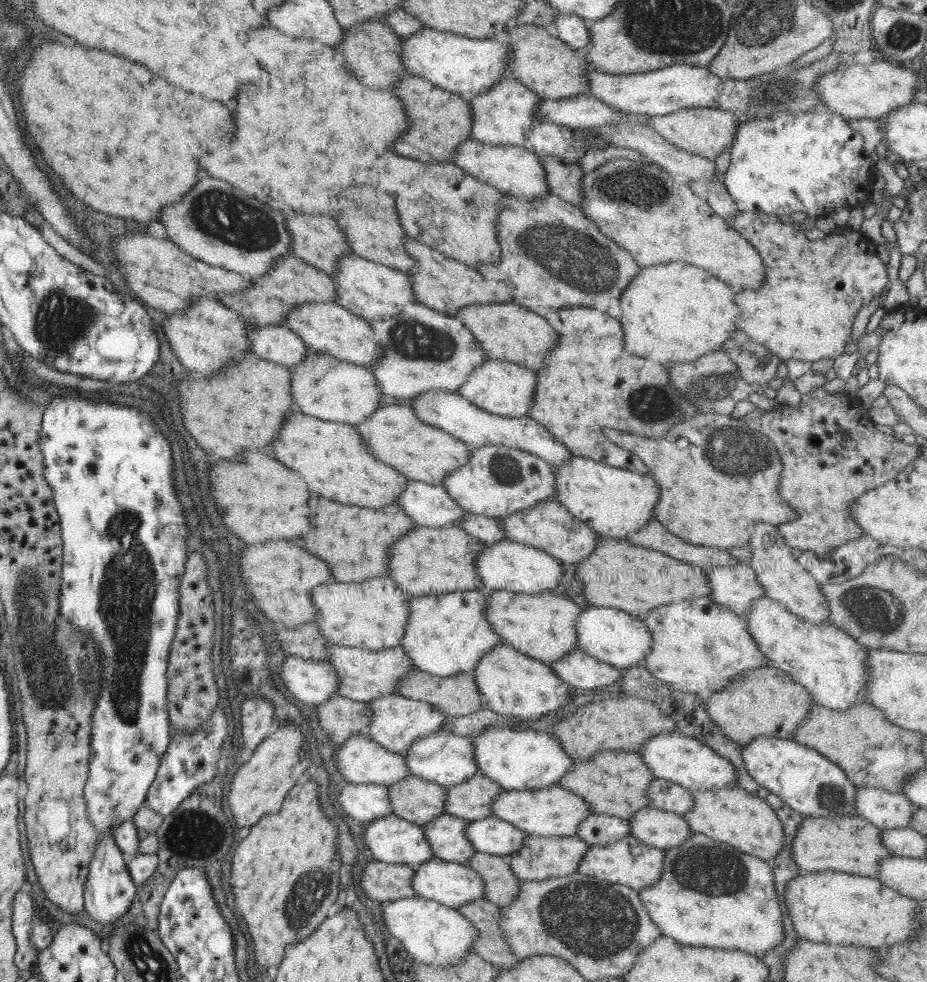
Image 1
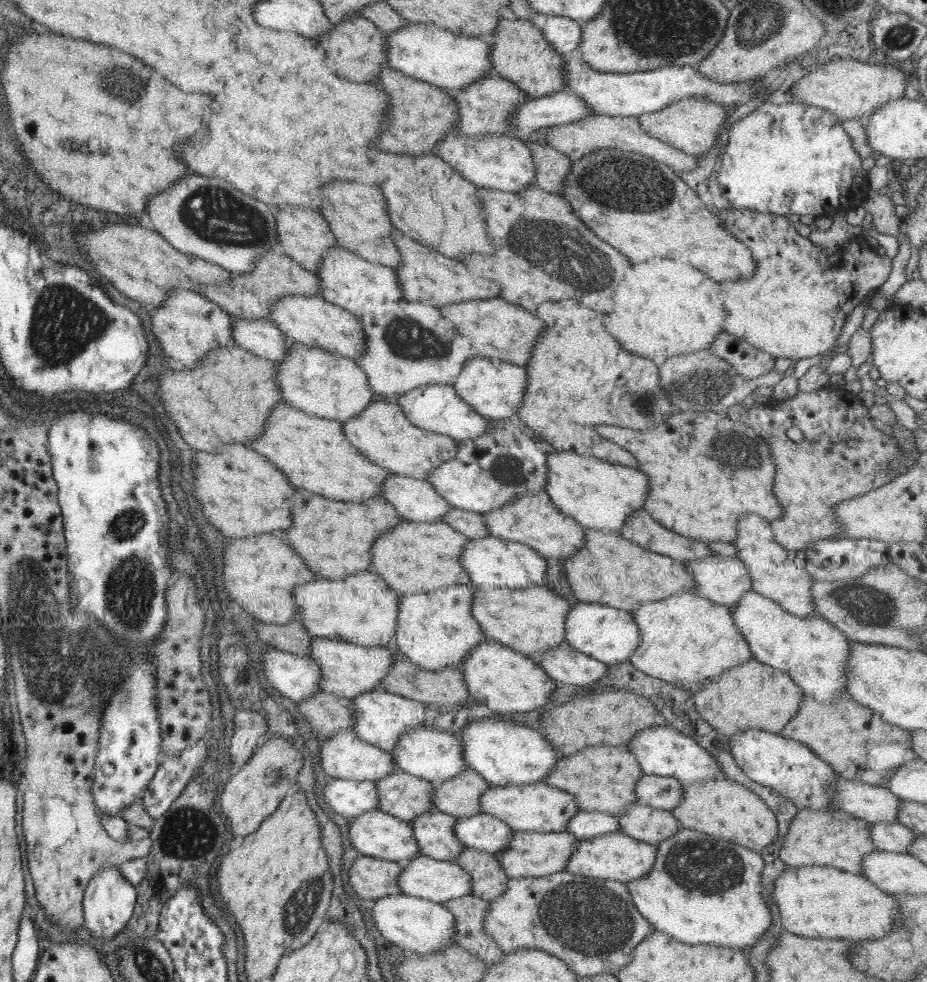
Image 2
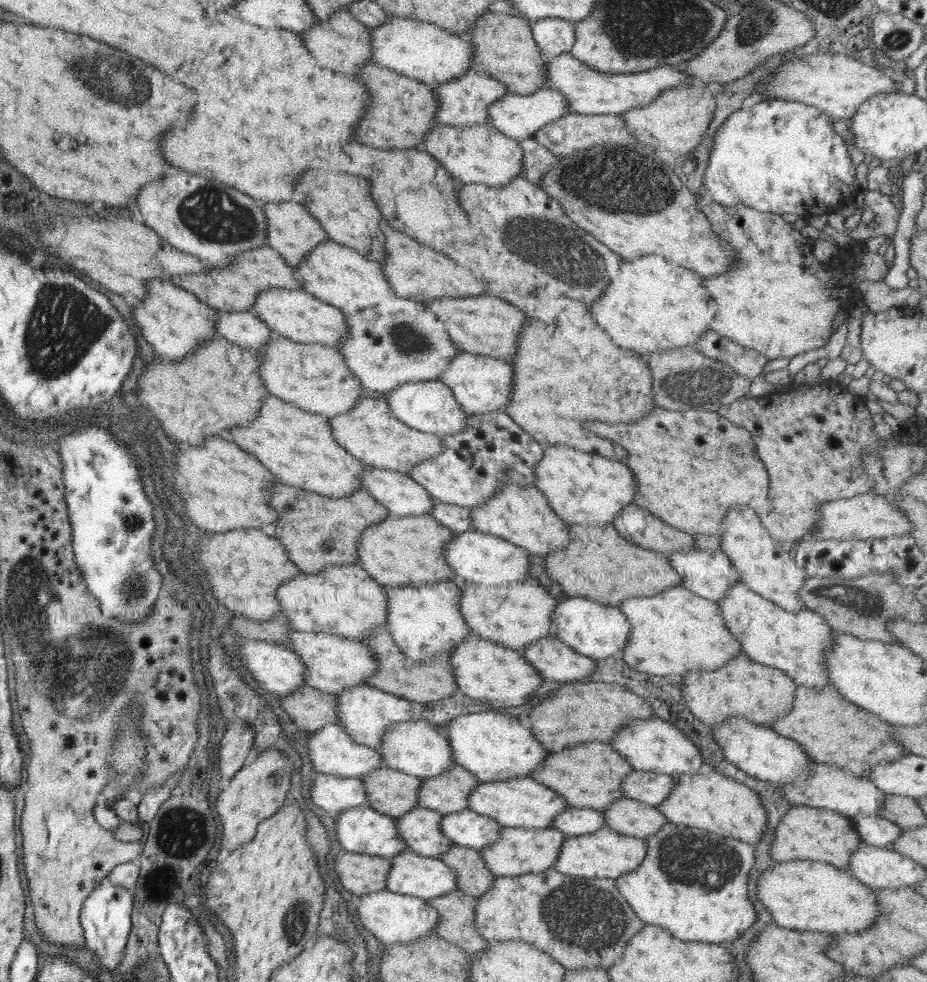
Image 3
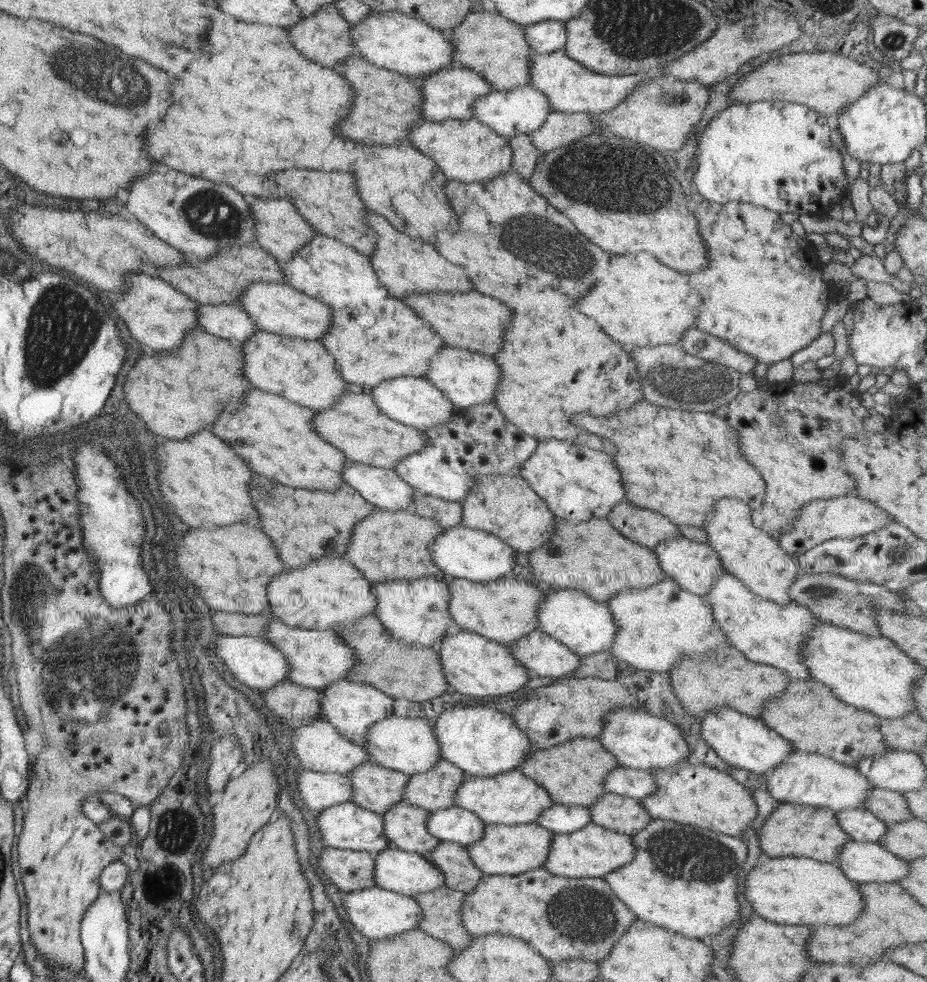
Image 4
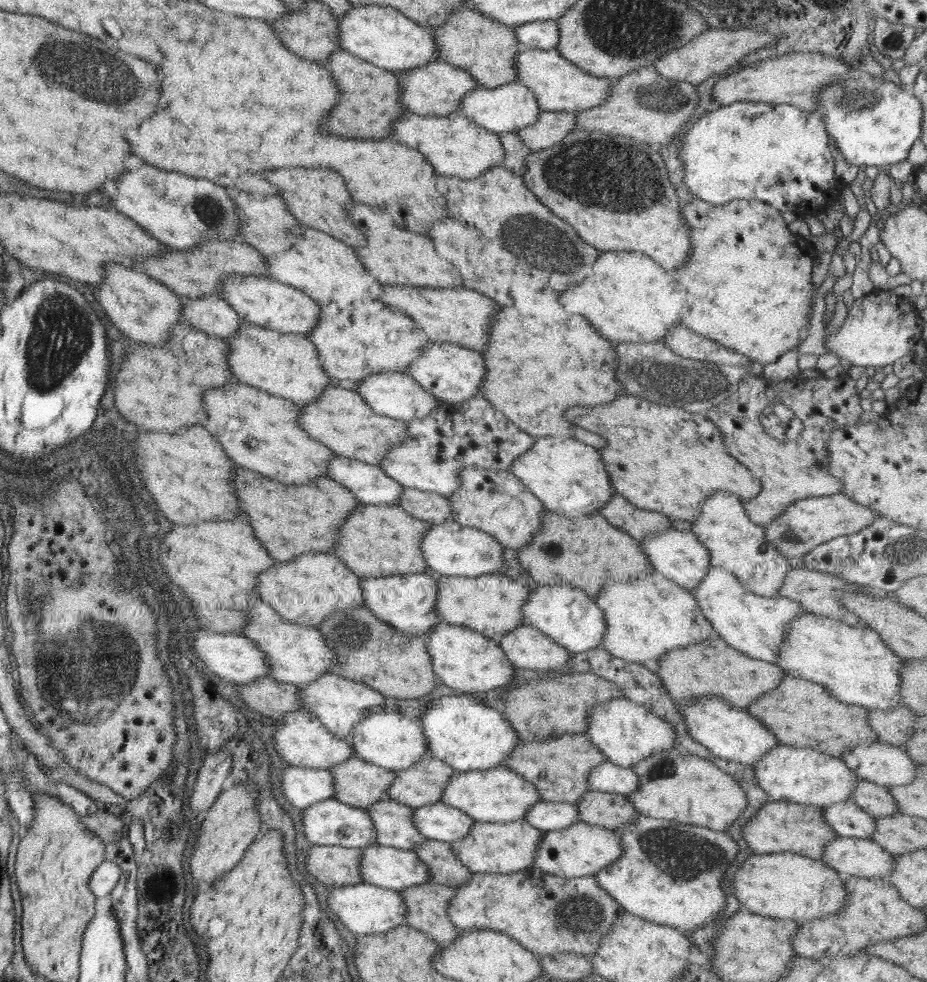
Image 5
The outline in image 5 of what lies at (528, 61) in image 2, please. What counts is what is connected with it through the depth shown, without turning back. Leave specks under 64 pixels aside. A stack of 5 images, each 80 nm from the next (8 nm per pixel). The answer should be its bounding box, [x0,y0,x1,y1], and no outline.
[434,6,521,89]

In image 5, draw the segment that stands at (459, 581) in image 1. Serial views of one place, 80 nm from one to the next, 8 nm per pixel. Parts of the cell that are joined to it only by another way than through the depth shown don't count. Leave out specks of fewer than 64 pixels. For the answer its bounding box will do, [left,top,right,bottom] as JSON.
[334,504,433,578]

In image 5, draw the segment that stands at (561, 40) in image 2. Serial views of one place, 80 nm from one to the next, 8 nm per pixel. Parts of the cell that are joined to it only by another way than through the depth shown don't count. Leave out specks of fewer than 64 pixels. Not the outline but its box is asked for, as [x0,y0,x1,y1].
[515,20,560,50]

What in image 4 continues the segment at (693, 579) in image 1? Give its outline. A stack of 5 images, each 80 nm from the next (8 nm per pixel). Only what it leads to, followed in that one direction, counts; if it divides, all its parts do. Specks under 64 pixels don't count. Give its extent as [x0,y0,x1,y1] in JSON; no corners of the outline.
[528,516,664,603]

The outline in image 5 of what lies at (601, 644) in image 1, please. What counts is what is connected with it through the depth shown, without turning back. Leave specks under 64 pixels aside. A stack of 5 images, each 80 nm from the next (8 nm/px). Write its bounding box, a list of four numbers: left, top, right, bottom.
[522,583,606,653]

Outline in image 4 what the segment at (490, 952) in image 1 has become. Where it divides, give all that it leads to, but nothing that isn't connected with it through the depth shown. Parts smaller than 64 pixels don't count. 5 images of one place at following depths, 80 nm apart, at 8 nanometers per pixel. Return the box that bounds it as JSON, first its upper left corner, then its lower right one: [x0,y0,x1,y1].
[412,885,474,950]

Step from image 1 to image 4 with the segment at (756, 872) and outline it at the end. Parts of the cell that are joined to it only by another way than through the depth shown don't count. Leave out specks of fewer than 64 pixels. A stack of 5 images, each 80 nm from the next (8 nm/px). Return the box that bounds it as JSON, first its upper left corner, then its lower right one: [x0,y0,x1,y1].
[604,818,748,943]

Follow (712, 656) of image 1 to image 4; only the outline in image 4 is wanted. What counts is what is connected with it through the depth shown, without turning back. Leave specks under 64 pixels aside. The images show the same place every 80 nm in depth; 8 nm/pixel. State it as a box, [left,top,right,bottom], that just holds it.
[605,578,730,675]

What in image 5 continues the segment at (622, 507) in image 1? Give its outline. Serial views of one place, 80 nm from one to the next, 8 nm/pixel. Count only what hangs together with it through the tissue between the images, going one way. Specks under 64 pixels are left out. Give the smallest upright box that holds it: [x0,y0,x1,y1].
[509,435,616,518]

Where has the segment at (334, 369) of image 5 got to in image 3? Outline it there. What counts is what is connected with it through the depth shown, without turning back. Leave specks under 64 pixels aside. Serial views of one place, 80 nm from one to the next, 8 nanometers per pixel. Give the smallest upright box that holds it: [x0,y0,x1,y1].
[335,298,464,395]

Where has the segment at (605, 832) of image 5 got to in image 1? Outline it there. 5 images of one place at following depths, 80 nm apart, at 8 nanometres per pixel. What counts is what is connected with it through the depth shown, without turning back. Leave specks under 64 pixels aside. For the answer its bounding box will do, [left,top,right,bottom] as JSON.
[577,835,664,891]

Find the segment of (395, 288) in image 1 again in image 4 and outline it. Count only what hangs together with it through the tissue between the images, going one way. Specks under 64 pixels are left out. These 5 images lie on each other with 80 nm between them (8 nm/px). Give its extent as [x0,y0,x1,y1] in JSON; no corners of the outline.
[280,234,388,306]

